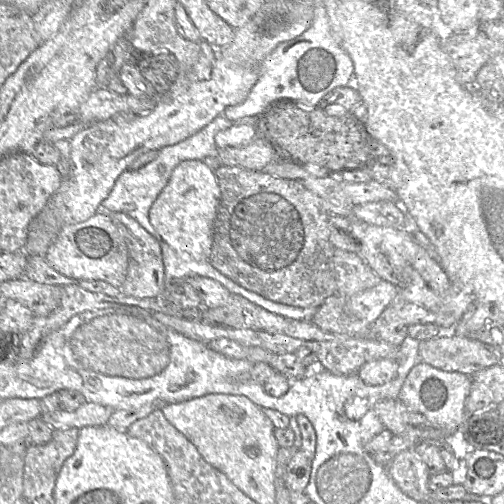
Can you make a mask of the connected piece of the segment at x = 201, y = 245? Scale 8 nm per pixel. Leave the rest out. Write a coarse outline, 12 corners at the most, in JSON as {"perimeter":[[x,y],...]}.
{"perimeter":[[185,160],[149,210],[164,242],[210,261],[214,171]]}

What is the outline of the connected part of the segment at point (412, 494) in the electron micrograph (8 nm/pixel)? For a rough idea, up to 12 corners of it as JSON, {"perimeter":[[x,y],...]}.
{"perimeter":[[413,448],[386,466],[396,485],[430,501],[429,470]]}

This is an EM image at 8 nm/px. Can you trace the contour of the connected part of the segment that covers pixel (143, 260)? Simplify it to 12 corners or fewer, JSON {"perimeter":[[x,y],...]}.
{"perimeter":[[109,213],[128,248],[121,292],[166,288],[159,242],[134,218]]}

